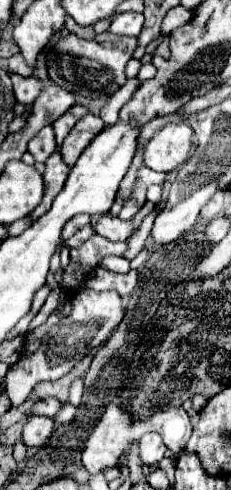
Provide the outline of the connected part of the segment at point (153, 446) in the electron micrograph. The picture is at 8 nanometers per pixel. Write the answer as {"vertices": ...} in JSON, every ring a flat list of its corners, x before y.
{"vertices":[[147,432,139,440,139,454,141,454,141,462,145,466,157,464,163,458,163,454,165,454,165,444,163,444,161,436,157,432]]}

